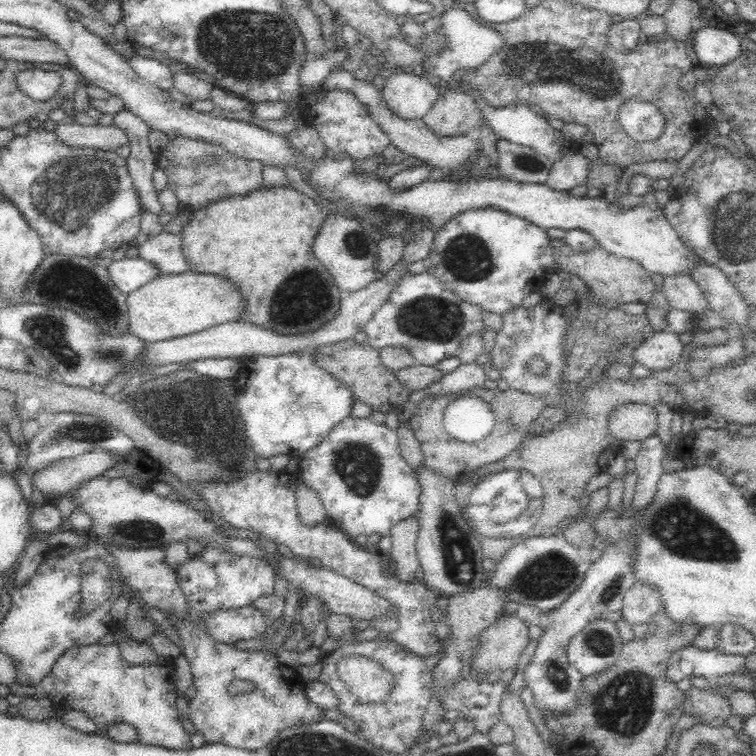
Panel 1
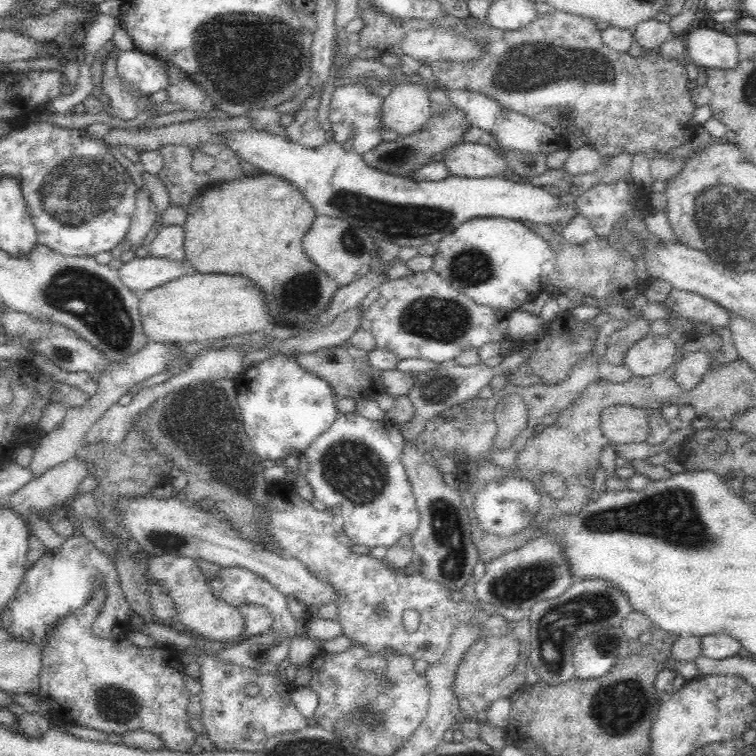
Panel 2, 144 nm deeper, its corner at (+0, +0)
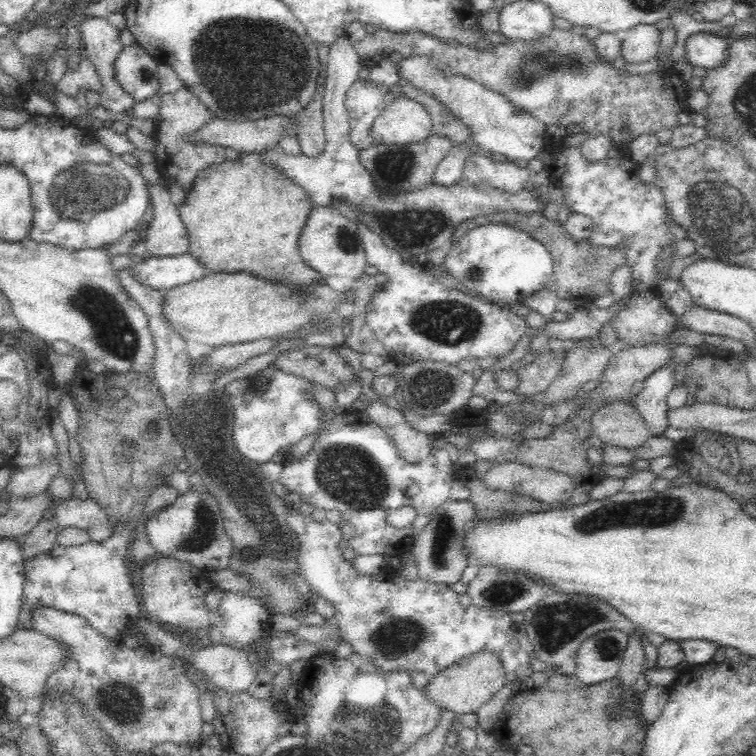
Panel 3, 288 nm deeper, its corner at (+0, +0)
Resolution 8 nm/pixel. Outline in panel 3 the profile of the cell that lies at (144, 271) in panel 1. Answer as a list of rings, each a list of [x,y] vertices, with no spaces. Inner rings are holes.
[[[190,252],[182,256],[152,256],[150,260],[132,266],[132,270],[138,282],[144,282],[144,286],[160,290],[162,294],[210,274]]]

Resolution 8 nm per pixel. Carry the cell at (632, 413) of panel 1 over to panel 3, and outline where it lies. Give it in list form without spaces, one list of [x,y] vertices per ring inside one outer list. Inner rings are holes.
[[[612,402],[598,408],[592,414],[592,428],[594,436],[598,436],[606,446],[626,450],[638,448],[648,438],[652,438],[652,432],[638,414],[638,408],[624,402]]]

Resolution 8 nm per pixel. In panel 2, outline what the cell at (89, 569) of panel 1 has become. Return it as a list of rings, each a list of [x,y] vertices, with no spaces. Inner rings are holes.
[[[104,588],[96,590],[94,598],[80,608],[78,612],[72,612],[70,616],[58,620],[52,630],[46,634],[46,646],[42,654],[42,670],[40,670],[40,696],[46,704],[46,708],[64,724],[78,724],[88,726],[96,730],[104,730],[112,738],[120,738],[126,732],[142,730],[158,736],[164,742],[166,750],[190,754],[192,746],[198,740],[198,734],[190,726],[188,716],[188,702],[190,702],[190,690],[186,688],[186,674],[182,656],[174,648],[166,646],[150,646],[150,648],[138,648],[136,644],[130,644],[126,638],[98,638],[94,636],[94,620],[100,614],[104,606]]]

